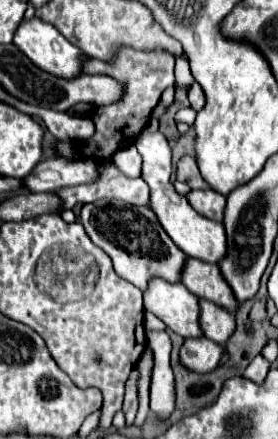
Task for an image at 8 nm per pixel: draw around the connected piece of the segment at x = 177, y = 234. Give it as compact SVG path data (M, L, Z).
M159 131L141 133L137 145L139 145L139 155L143 157L143 175L141 177L151 187L151 209L159 217L159 223L163 225L167 235L187 257L219 265L227 257L225 227L223 227L223 223L217 223L217 221L211 221L211 219L205 219L203 215L199 215L189 205L189 201L175 191L175 187L171 183L173 165L171 165L171 147L169 147L167 137Z

